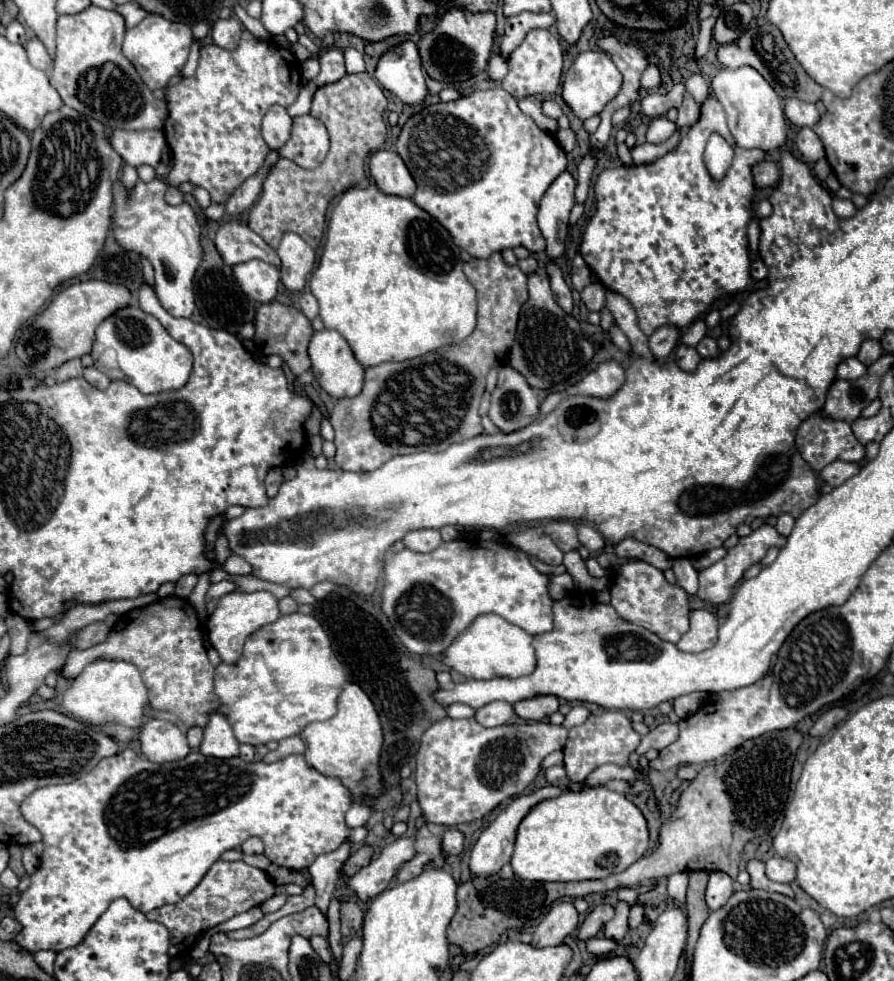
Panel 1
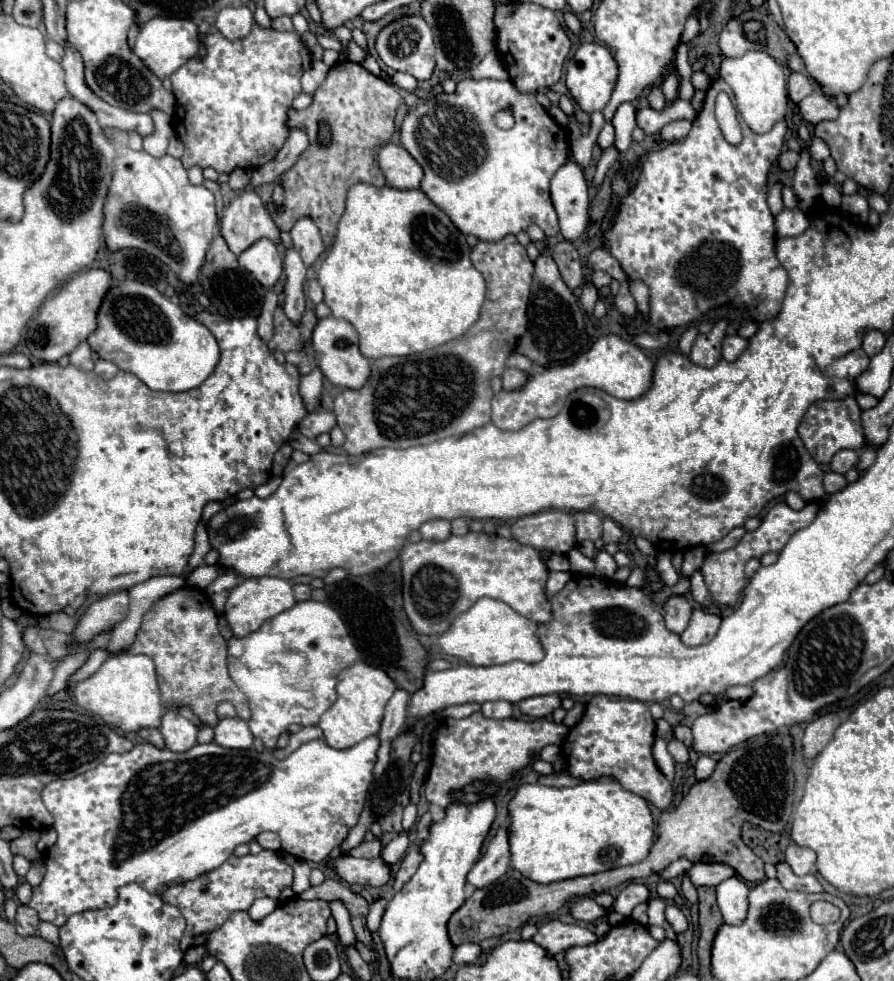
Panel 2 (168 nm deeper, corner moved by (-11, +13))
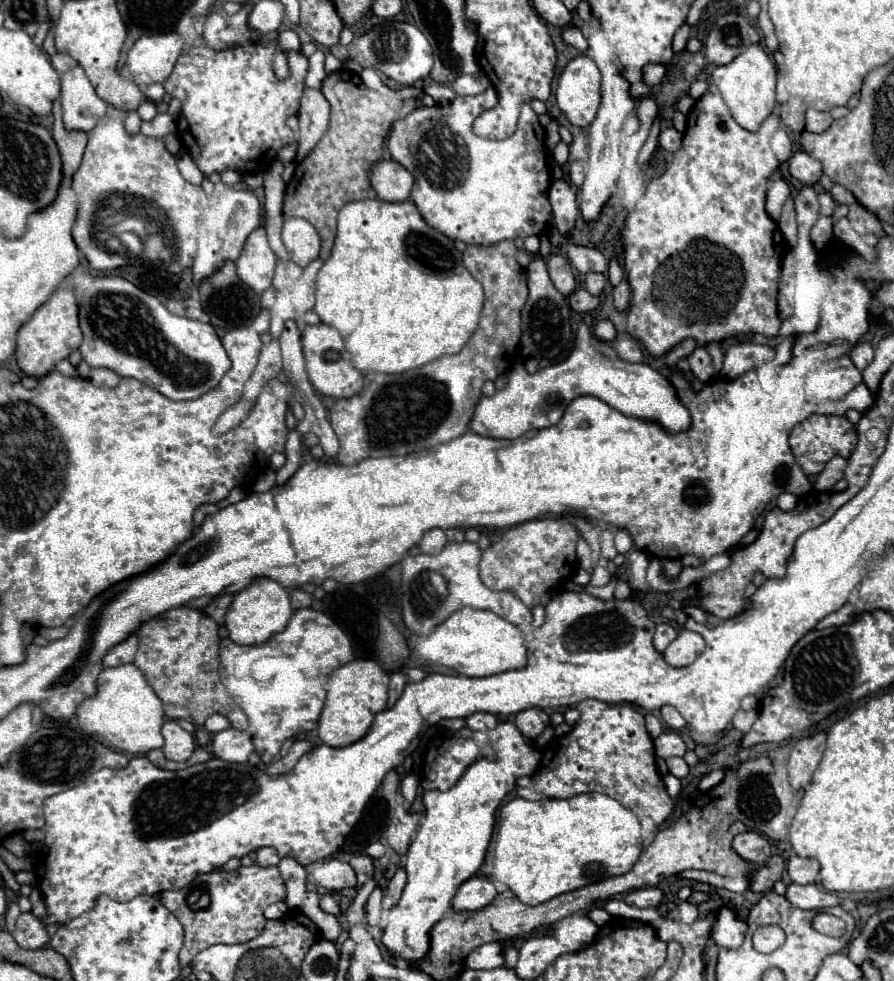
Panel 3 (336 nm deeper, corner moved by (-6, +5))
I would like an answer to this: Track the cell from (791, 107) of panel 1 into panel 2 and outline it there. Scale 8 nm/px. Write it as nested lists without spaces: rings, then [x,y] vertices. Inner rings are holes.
[[[814,91],[812,95],[804,97],[798,105],[802,117],[810,123],[810,125],[818,125],[820,121],[832,121],[838,117],[838,107],[834,103],[830,103],[822,93]]]

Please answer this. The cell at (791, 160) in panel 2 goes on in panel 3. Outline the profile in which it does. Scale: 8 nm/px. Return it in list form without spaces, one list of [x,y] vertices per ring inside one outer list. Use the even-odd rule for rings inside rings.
[[[803,149],[795,151],[793,157],[789,159],[789,173],[799,179],[801,183],[807,183],[807,185],[813,185],[819,181],[821,177],[821,163],[811,157],[809,153],[805,153]]]

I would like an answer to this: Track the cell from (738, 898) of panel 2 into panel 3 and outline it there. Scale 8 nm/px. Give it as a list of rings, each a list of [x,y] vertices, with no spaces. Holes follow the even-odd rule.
[[[723,905],[717,913],[717,921],[713,927],[713,941],[719,947],[739,947],[747,933],[747,923],[737,917],[737,911],[729,905]]]

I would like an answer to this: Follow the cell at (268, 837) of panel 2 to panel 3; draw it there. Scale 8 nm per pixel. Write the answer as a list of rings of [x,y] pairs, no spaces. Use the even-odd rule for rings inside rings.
[[[261,847],[261,849],[255,853],[255,863],[261,865],[261,867],[277,865],[277,863],[279,863],[279,855],[277,855],[277,851],[271,849],[271,847]]]

